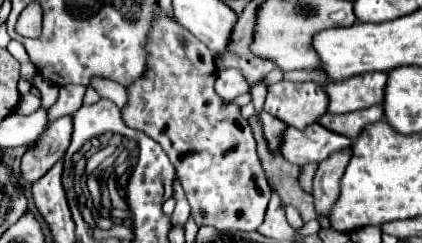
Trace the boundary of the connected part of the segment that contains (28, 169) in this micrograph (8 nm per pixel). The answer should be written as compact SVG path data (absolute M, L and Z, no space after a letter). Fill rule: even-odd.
M62 117L54 121L42 135L40 145L36 149L22 155L22 179L28 183L36 183L40 177L48 173L66 153L72 139L72 117Z

